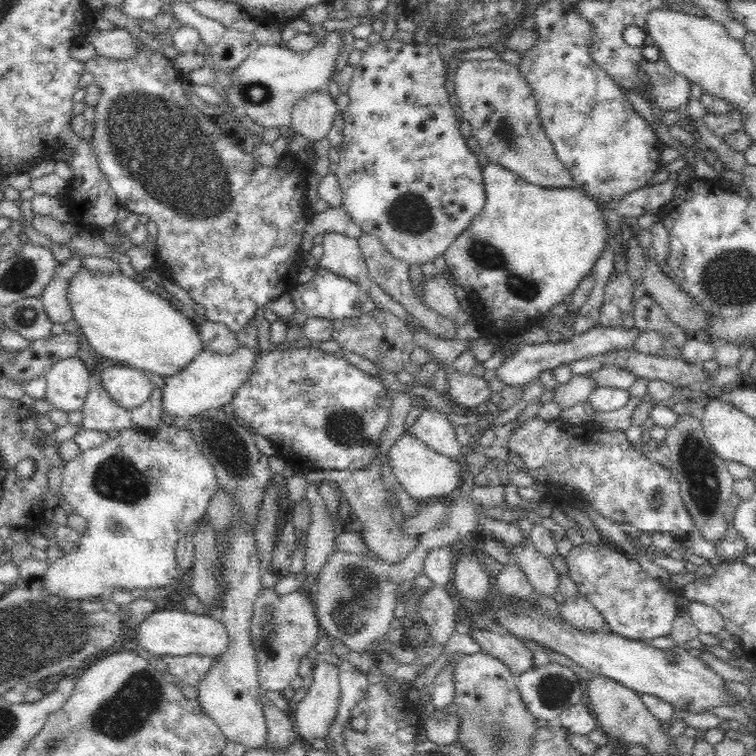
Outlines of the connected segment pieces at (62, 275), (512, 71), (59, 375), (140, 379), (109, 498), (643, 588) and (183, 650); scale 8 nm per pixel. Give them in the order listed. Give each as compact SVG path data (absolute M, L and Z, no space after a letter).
M70 258L55 270L52 281L46 286L44 293L40 296L48 318L53 324L66 324L73 318L73 311L69 300L69 282L75 275L79 276L83 268L80 258Z
M498 60L461 62L453 85L462 118L470 124L471 134L490 163L499 164L536 186L575 188L570 173L560 162L542 127L538 99L516 65Z
M77 355L70 358L59 359L57 363L48 370L45 376L47 390L43 399L35 400L34 412L48 414L53 409L64 410L68 413L81 411L84 406L89 390L91 389L90 370Z
M112 365L105 368L100 382L105 386L108 395L126 411L139 408L151 398L153 382L148 376L132 367Z
M165 423L148 430L122 429L118 436L110 437L104 444L82 451L68 461L62 473L61 496L88 526L75 552L64 552L50 564L47 561L49 569L40 579L48 593L87 601L116 591L127 592L123 588L164 588L182 576L175 557L177 543L187 536L190 524L205 517L208 502L219 486L210 459L188 429Z
M604 541L596 546L584 542L574 547L563 559L568 566L569 577L585 599L604 617L611 632L644 642L669 636L674 618L678 616L678 596L670 594L668 588L662 592L662 586L642 569L636 559L614 551Z
M159 609L144 618L140 626L136 626L136 637L132 641L132 646L140 646L155 654L157 658L188 656L209 656L210 658L219 658L228 650L228 633L224 623L214 617L208 617L207 614L197 615L181 610Z

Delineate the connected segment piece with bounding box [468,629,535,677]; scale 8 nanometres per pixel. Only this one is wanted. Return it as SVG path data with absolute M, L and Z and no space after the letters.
M474 629L474 632L468 637L476 645L482 647L482 652L500 659L516 677L535 666L533 649L524 645L522 641L510 633L498 634L485 629Z

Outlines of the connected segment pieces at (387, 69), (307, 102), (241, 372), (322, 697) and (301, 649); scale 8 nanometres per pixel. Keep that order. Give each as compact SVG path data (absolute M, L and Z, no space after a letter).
M395 39L383 40L376 44L369 44L364 52L360 64L354 68L347 92L349 103L342 113L343 130L342 144L339 148L339 163L335 175L342 187L341 207L347 212L363 232L375 236L394 258L407 263L408 267L421 267L423 264L434 263L438 256L442 256L450 249L452 242L470 226L470 222L480 214L485 205L485 188L483 181L483 167L470 148L466 139L460 133L455 108L448 101L449 92L445 87L445 68L443 59L435 46L418 44L416 42L403 43Z
M327 91L308 92L294 104L290 128L312 142L322 140L328 136L334 120L340 115L336 114L336 108L335 99Z
M243 345L230 354L216 354L202 348L202 352L182 372L164 377L168 387L162 391L162 411L172 420L192 420L210 410L223 409L231 404L259 354Z
M320 663L312 673L313 683L307 695L296 704L293 715L300 738L309 746L313 741L327 744L341 694L336 665Z
M262 587L258 592L258 598L254 602L254 616L252 616L252 624L250 624L250 633L252 633L252 645L254 645L256 657L258 657L258 681L265 691L282 694L282 690L286 690L291 685L292 679L298 675L300 660L316 643L321 642L323 631L319 626L313 600L300 590L284 594L284 596L278 596L272 588Z

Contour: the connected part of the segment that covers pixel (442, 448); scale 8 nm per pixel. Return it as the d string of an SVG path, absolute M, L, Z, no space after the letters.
M433 407L424 409L411 426L412 434L432 450L452 459L462 455L462 447L457 441L455 426Z

